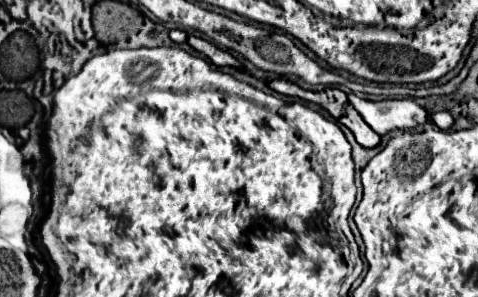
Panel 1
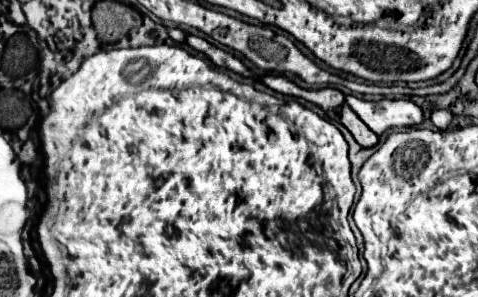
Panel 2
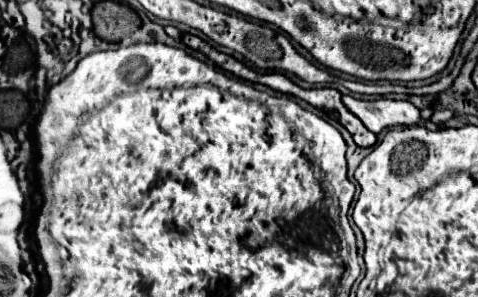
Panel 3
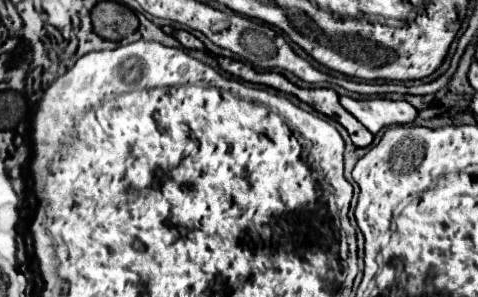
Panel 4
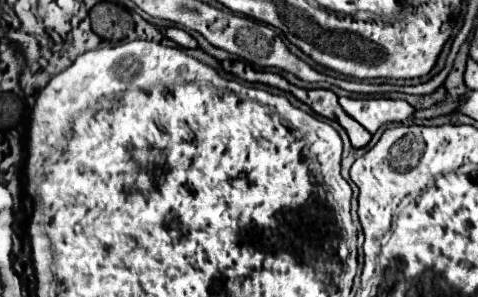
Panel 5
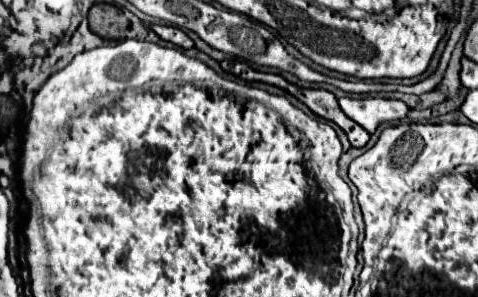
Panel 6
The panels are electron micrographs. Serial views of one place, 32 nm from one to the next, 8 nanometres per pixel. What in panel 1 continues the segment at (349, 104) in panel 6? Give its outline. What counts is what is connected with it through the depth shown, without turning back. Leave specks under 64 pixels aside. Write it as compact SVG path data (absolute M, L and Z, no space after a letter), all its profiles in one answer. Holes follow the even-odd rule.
M348 94L348 102L356 108L362 120L380 136L384 136L390 130L412 130L428 120L426 110L410 98L370 102L354 94Z

